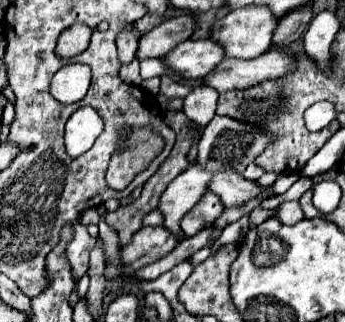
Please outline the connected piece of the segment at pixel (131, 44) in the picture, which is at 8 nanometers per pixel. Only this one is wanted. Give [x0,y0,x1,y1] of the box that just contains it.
[116,24,138,64]

